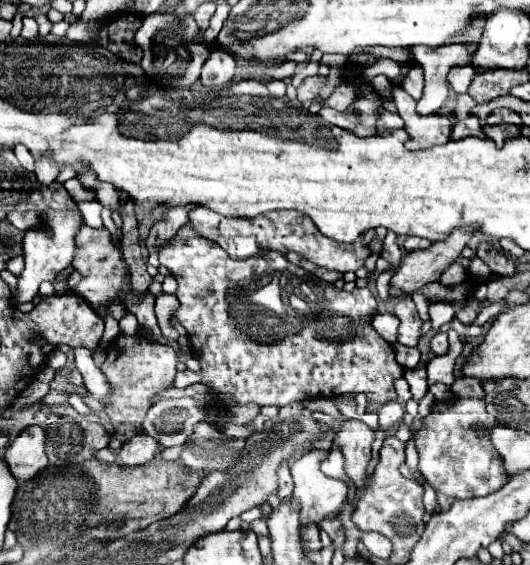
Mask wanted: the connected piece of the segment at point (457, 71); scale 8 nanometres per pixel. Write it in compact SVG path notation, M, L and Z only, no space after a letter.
M471 64L463 66L463 68L453 68L449 72L449 84L451 84L451 90L455 94L465 94L469 84L471 84L471 78L475 74L475 68Z

